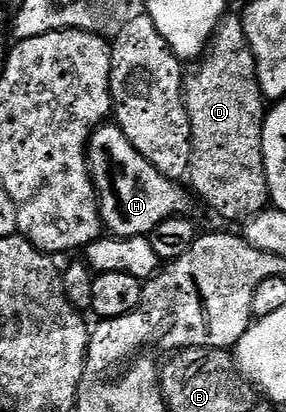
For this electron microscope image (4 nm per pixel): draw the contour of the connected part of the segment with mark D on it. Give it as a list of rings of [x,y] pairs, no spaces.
[[[226,19],[218,27],[203,59],[197,66],[198,68],[190,76],[188,73],[183,80],[185,109],[189,111],[189,121],[193,130],[193,160],[189,163],[187,180],[193,183],[194,190],[223,219],[244,221],[257,213],[264,212],[267,208],[265,183],[267,152],[263,147],[262,137],[267,101],[261,94],[261,87],[257,85],[253,57],[249,51],[249,44],[245,41],[244,23],[240,19]]]

